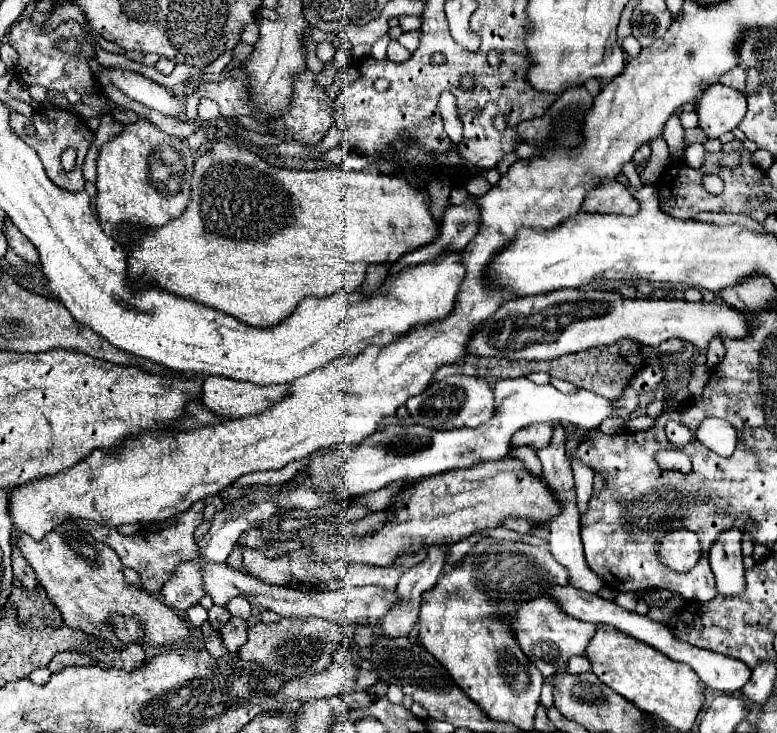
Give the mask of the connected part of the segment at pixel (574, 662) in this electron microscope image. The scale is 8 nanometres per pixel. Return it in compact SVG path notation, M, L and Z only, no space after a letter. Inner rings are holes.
M572 657L568 661L568 667L564 673L570 673L570 675L580 675L580 673L586 673L590 671L590 663L586 657Z

